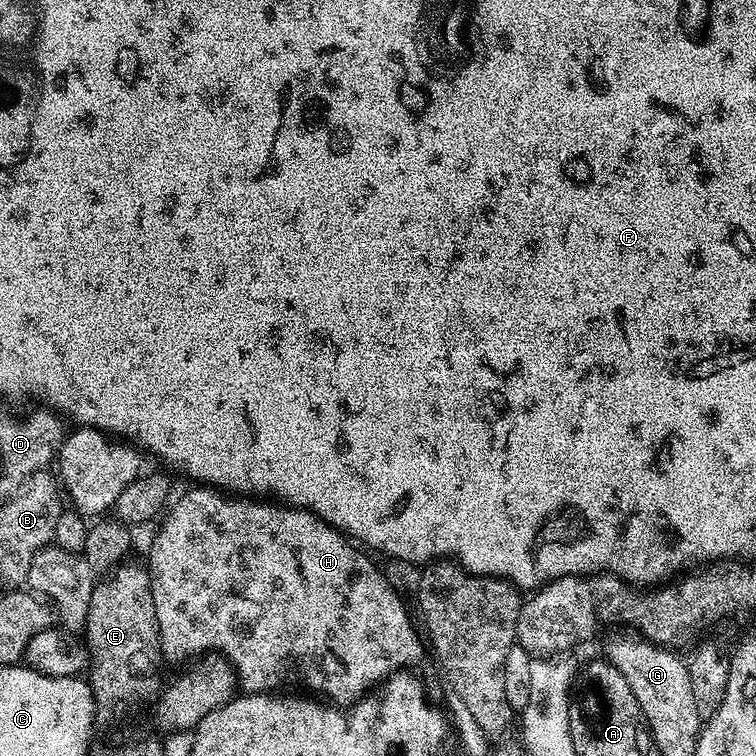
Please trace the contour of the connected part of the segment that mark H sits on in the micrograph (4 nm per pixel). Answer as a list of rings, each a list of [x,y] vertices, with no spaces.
[[[192,486],[189,492],[178,496],[163,513],[159,521],[160,529],[157,530],[156,537],[148,548],[148,560],[146,559],[148,577],[152,579],[154,614],[160,631],[160,651],[165,661],[184,659],[187,661],[197,654],[219,654],[232,665],[239,687],[245,693],[272,694],[283,689],[280,688],[283,684],[301,680],[309,688],[307,689],[309,693],[327,698],[333,705],[348,706],[359,701],[367,688],[374,687],[376,683],[377,687],[394,672],[411,669],[413,667],[411,664],[416,664],[423,658],[426,644],[418,628],[416,633],[416,628],[412,625],[412,616],[408,613],[403,598],[376,569],[371,560],[373,557],[357,547],[339,528],[332,528],[326,521],[318,519],[314,513],[307,512],[305,508],[293,508],[283,502],[265,502],[260,498],[241,498],[236,494],[225,494],[211,486]]]

